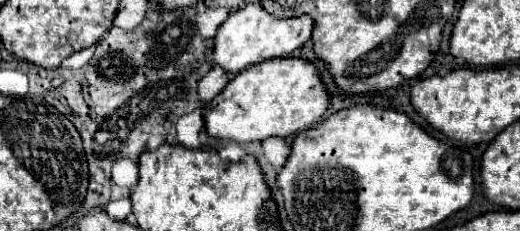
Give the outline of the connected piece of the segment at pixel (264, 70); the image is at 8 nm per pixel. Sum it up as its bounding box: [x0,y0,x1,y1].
[204,58,330,142]

